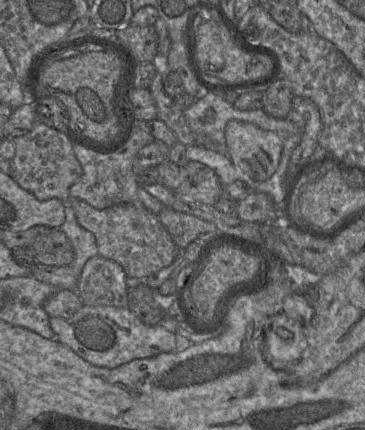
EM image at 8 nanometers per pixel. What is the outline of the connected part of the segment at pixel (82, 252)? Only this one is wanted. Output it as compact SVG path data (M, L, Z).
M70 197L68 201L64 202L64 212L65 212L65 221L61 225L60 230L65 233L70 243L72 244L74 250L74 260L69 265L73 270L74 274L77 277L80 277L82 269L85 263L92 257L98 255L98 246L94 234L86 229L84 229L77 221L74 209L70 204Z

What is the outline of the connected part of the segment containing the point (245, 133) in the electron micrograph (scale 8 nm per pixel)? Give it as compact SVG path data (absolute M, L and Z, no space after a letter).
M230 120L225 126L227 154L232 163L256 181L269 179L277 170L283 140L274 131Z

